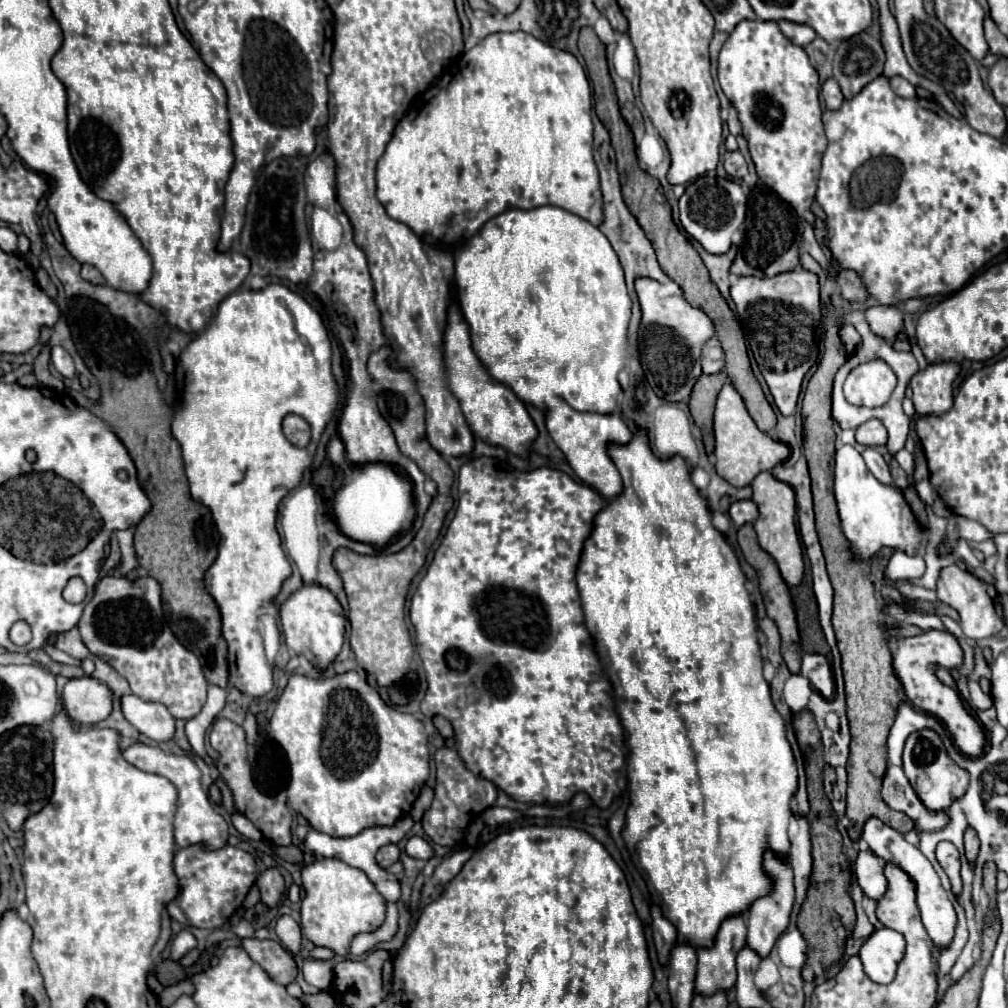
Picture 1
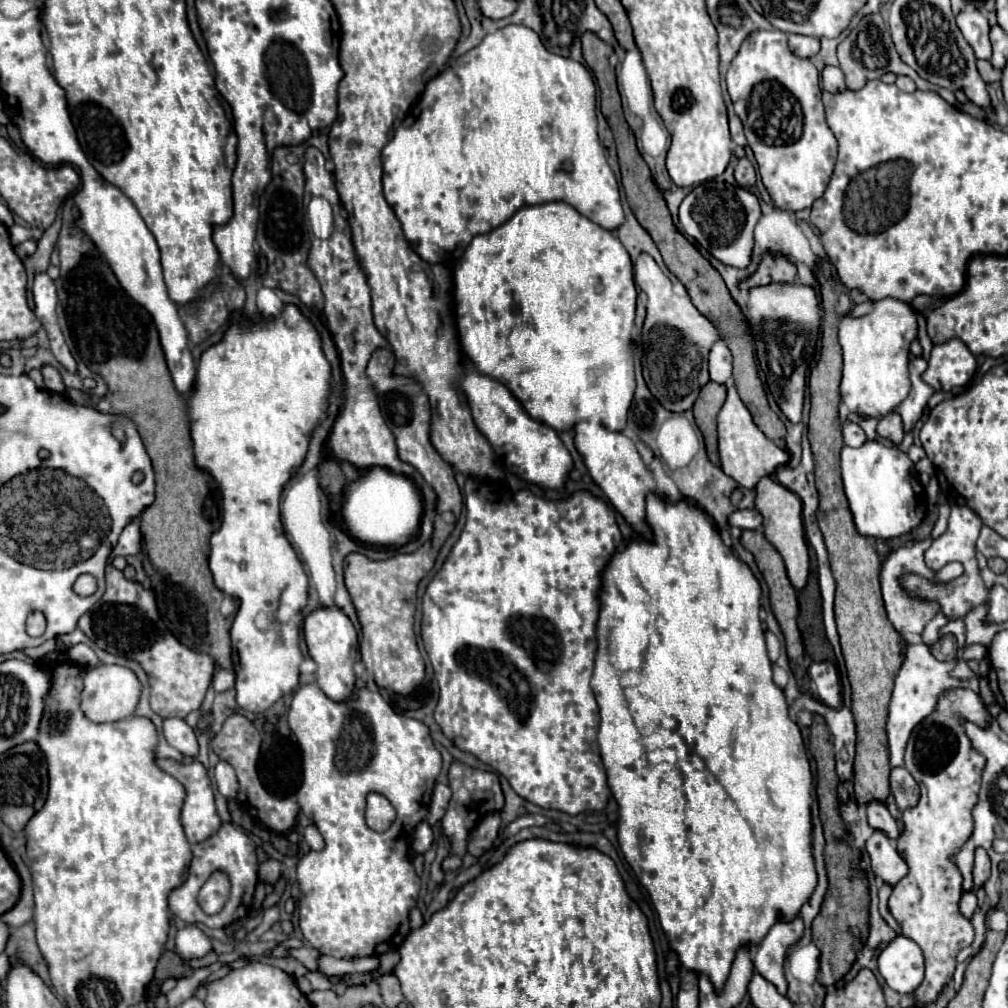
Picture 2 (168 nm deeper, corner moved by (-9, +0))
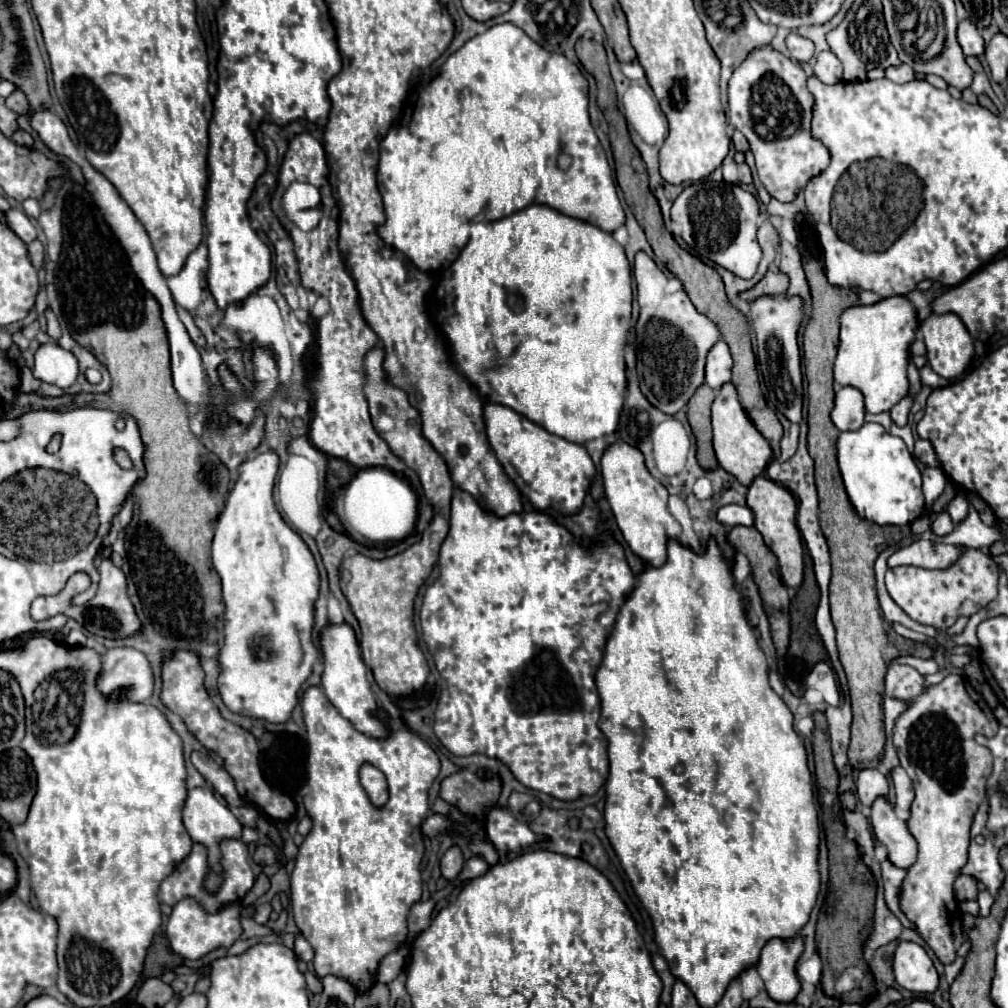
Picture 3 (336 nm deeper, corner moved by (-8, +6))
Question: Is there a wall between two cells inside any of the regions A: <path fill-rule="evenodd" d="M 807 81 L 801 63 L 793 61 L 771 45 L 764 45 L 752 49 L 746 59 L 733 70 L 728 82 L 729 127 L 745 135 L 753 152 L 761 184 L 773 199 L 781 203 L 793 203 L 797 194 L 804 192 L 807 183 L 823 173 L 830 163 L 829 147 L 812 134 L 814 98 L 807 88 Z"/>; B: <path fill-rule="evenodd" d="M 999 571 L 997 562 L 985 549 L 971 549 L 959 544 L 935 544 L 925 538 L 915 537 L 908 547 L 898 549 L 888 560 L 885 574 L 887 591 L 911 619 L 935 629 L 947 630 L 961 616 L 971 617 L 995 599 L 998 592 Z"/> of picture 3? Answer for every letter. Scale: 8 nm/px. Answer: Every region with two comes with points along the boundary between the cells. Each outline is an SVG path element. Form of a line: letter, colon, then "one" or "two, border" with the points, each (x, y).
A: one
B: two, border (965, 547), (958, 559), (944, 569), (929, 569), (910, 564), (899, 564), (888, 568)

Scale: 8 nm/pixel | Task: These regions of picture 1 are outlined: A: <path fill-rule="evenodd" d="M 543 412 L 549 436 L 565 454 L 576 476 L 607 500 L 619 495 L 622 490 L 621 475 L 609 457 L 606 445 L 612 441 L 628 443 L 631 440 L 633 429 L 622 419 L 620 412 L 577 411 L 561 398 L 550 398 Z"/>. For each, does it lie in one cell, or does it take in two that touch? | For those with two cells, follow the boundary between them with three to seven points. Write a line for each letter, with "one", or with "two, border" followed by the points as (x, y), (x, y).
A: one

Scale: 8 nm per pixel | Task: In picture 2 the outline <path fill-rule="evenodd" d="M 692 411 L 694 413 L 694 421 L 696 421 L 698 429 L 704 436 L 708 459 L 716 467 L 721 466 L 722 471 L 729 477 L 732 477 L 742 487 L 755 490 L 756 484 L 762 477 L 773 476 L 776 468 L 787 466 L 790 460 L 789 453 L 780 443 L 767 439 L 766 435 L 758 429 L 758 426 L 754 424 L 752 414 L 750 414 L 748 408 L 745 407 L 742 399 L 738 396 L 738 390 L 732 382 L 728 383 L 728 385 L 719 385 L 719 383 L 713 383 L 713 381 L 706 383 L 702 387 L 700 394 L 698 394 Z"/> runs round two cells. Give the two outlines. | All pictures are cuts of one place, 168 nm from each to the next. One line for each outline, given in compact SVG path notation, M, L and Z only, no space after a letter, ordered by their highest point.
M710 381L702 387L692 407L694 421L704 436L708 459L716 467L721 466L718 452L717 416L727 395L727 385Z
M732 382L727 385L727 395L717 416L718 452L722 471L739 485L755 490L762 477L773 476L776 468L787 466L789 453L780 443L771 441L754 424L752 414L738 396L738 390Z

